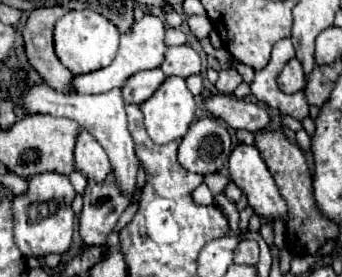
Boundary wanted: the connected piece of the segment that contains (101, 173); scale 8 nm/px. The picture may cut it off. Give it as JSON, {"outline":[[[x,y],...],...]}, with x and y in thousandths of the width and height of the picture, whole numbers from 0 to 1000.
{"outline":[[[237,469],[225,484],[219,606],[243,621],[254,643],[284,650],[284,657],[307,650],[307,635],[325,621],[325,592],[307,542],[254,469]]]}

